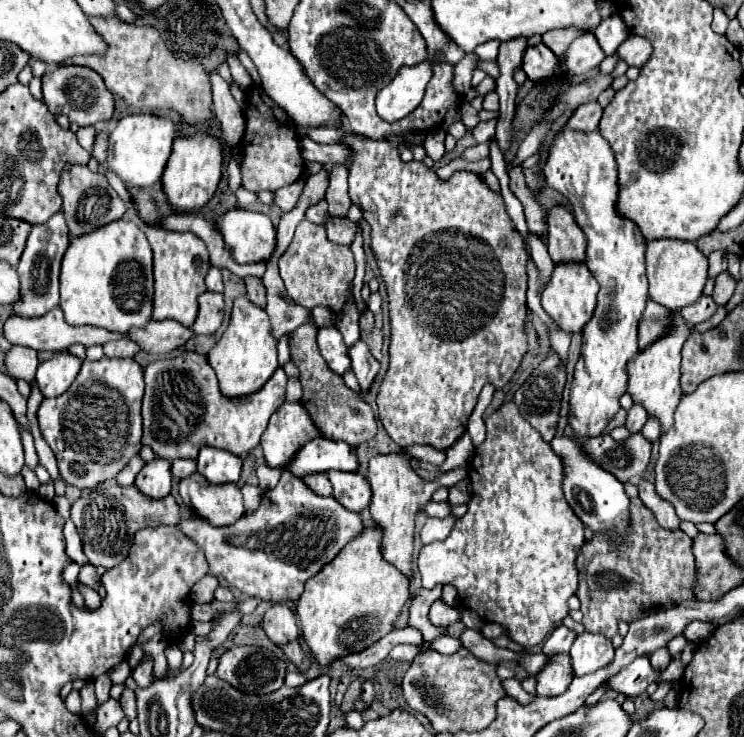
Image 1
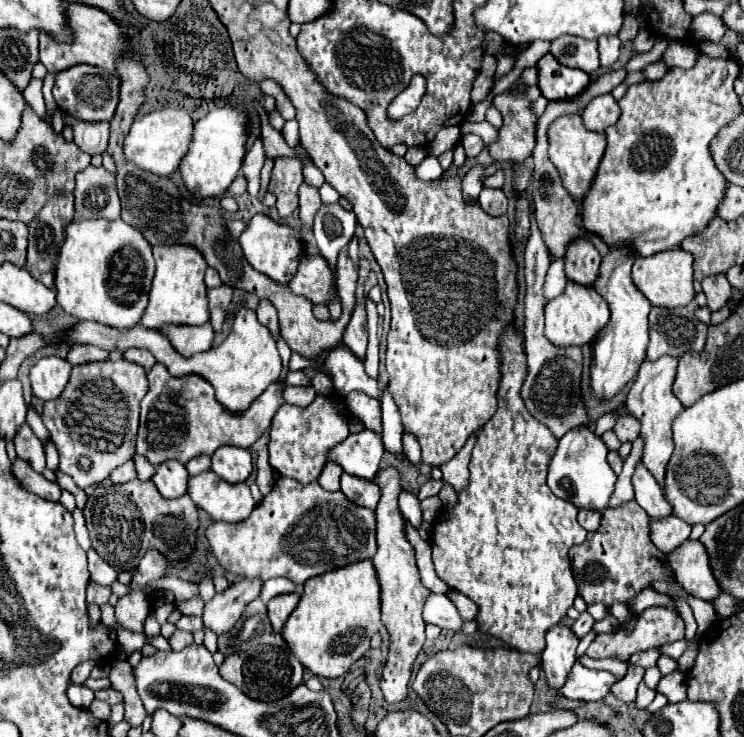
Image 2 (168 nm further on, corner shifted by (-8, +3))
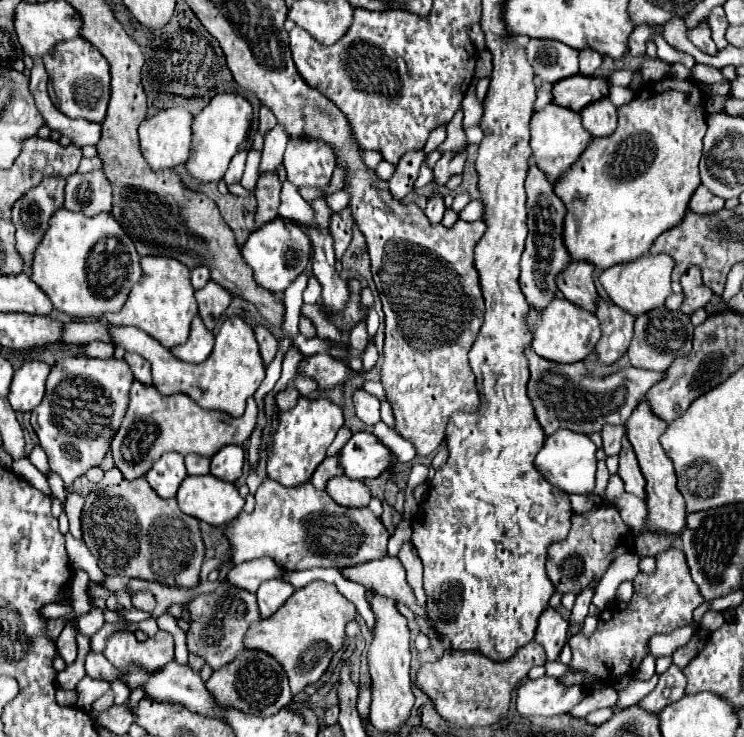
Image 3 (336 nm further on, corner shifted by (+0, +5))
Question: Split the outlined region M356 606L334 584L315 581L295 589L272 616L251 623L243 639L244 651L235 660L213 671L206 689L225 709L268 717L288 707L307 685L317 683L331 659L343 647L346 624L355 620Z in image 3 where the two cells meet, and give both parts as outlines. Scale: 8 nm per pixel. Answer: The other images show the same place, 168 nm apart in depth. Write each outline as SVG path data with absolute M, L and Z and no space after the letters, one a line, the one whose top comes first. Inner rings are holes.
M315 581L295 589L272 616L251 623L243 639L243 648L272 656L288 677L291 696L296 698L307 685L317 683L326 673L331 659L343 647L346 624L355 620L356 606L346 600L334 584Z
M245 649L240 652L235 660L213 671L205 685L222 708L235 709L253 716L268 717L277 714L293 701L288 677L282 666L268 653L259 650Z

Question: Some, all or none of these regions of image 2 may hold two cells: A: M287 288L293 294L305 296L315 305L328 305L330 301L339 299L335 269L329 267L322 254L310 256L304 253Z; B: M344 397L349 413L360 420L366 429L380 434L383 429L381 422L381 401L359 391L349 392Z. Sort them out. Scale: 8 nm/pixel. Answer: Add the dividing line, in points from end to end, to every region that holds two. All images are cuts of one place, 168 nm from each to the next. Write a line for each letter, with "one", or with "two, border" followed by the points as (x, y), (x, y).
A: one
B: one

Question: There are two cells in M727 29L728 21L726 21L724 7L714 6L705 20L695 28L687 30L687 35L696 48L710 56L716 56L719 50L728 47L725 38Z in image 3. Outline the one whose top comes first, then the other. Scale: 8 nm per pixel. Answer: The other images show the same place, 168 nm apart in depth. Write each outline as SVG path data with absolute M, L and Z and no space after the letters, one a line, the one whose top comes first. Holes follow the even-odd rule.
M714 6L704 21L710 28L712 41L716 43L718 50L726 49L728 41L725 38L725 33L728 29L728 21L726 21L724 7Z
M703 20L695 28L687 30L688 38L691 40L692 44L699 48L702 52L710 55L716 56L718 54L718 48L716 43L712 41L710 28L705 24Z

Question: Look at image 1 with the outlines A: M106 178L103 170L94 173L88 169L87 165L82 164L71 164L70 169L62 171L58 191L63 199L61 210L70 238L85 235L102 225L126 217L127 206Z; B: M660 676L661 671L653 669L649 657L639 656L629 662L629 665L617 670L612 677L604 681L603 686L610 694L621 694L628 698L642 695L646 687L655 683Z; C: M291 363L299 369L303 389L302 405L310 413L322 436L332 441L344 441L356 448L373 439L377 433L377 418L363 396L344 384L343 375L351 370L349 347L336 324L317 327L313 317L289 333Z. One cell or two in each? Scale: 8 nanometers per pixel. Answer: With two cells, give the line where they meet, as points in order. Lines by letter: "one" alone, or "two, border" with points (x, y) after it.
A: one
B: one
C: two, border (319, 328), (316, 333), (316, 344), (321, 357), (333, 372), (342, 376)

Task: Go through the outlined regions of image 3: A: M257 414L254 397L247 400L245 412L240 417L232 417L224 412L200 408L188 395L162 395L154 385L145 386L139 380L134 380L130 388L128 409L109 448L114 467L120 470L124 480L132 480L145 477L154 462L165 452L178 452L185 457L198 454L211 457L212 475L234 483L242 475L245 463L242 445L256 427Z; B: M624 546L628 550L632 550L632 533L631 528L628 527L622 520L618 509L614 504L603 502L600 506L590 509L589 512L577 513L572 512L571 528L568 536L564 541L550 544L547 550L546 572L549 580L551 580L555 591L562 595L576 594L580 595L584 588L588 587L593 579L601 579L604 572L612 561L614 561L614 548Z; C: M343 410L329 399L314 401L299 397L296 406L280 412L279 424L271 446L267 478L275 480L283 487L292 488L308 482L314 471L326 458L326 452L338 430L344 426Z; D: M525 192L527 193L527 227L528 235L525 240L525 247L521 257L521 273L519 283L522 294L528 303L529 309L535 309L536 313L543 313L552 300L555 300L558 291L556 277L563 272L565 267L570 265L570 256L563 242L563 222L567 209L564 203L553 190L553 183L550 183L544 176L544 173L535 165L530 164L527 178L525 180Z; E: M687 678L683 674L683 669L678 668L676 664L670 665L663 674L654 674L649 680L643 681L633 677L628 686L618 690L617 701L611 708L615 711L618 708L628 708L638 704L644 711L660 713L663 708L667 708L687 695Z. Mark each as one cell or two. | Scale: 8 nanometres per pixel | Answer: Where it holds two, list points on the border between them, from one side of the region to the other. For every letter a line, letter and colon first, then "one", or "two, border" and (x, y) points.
A: two, border (241, 445), (229, 443), (210, 456)
B: one
C: one
D: one
E: two, border (659, 675), (654, 687), (637, 703)

